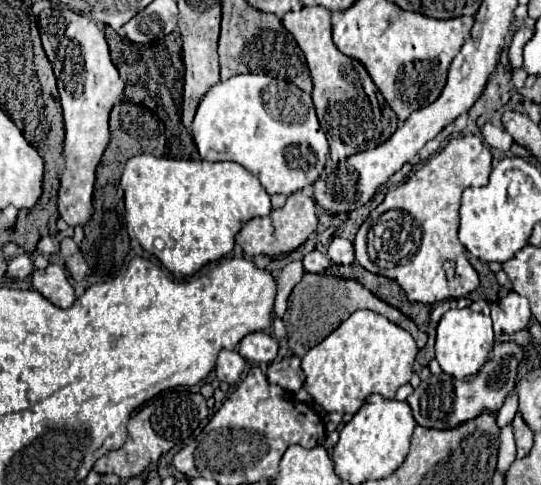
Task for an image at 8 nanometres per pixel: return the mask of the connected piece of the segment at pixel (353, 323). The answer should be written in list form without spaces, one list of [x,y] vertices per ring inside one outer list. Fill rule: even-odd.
[[[355,311],[301,359],[301,367],[307,377],[303,387],[325,411],[353,415],[369,393],[393,399],[395,391],[409,383],[415,355],[417,345],[409,331],[373,311]]]

